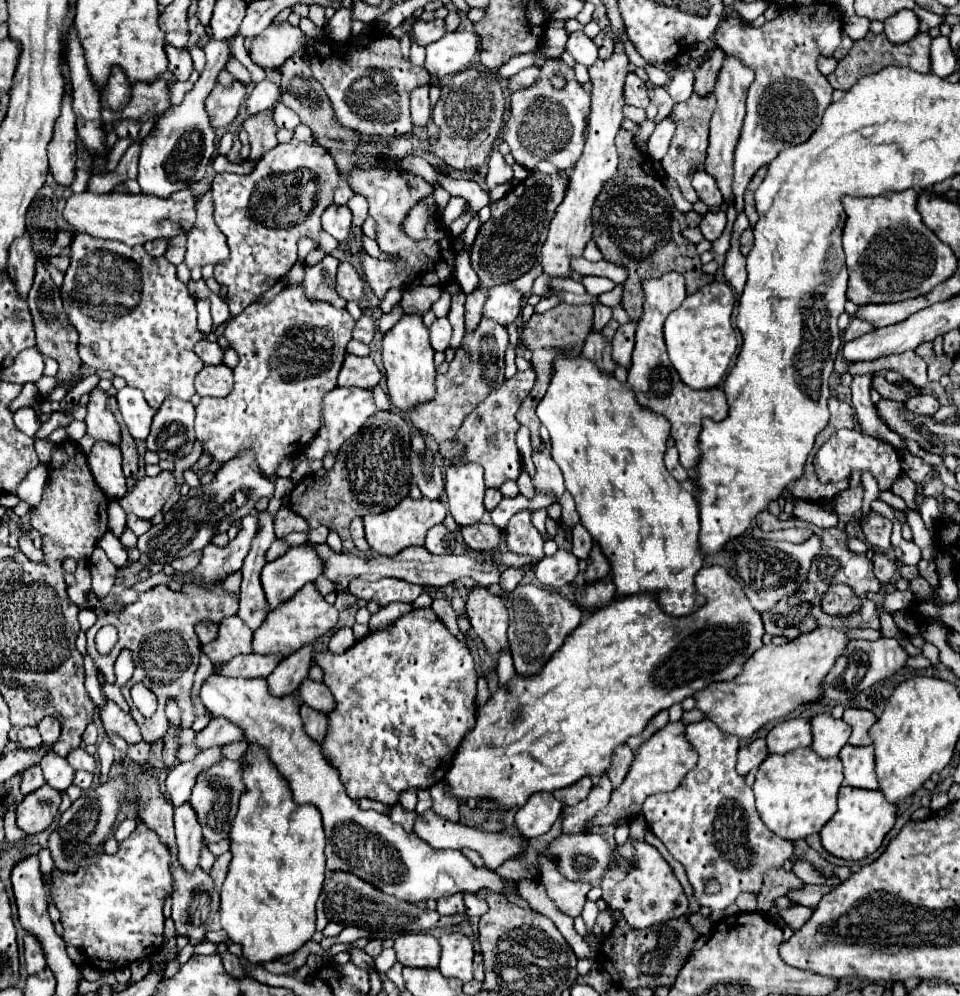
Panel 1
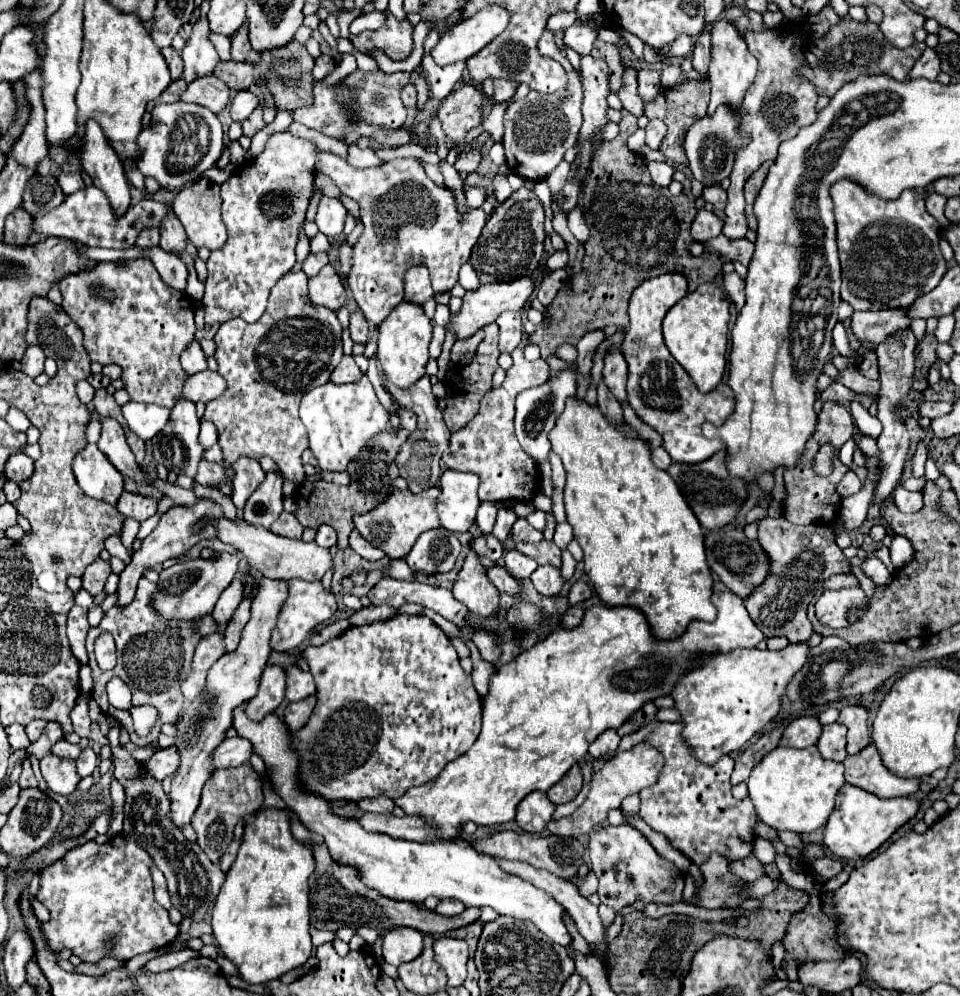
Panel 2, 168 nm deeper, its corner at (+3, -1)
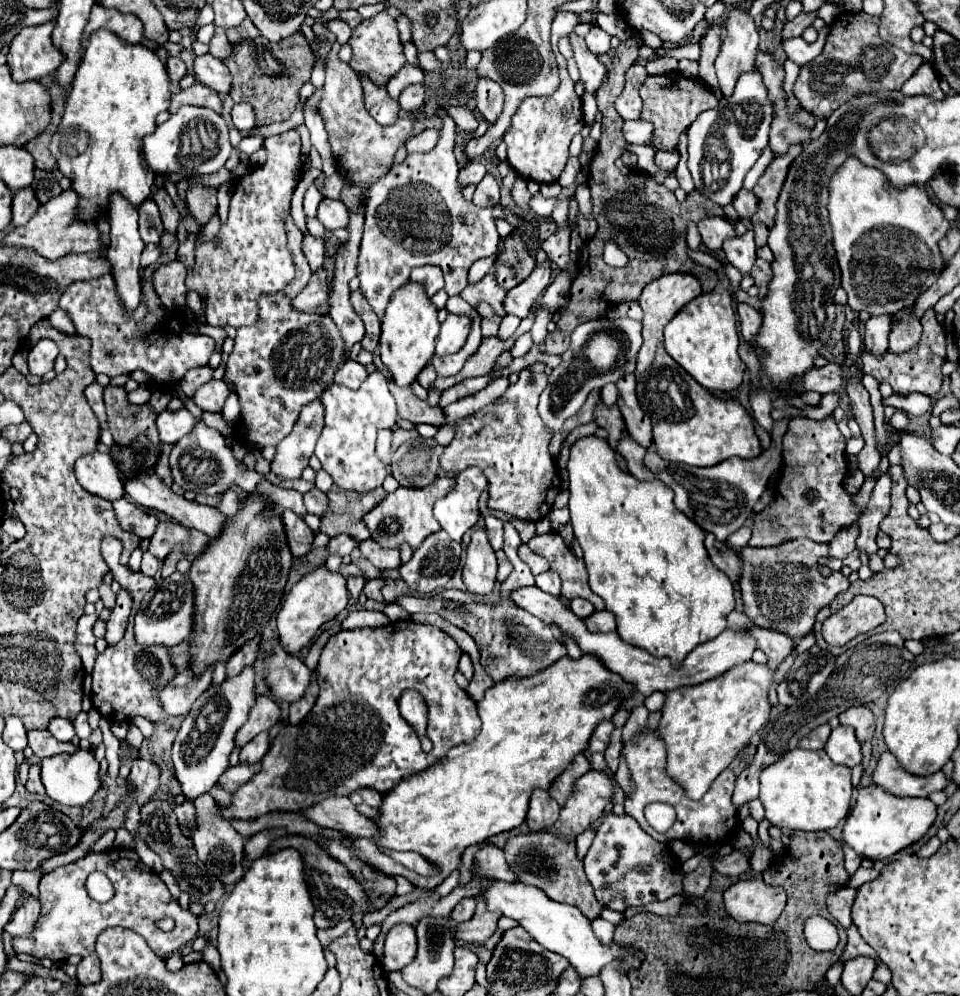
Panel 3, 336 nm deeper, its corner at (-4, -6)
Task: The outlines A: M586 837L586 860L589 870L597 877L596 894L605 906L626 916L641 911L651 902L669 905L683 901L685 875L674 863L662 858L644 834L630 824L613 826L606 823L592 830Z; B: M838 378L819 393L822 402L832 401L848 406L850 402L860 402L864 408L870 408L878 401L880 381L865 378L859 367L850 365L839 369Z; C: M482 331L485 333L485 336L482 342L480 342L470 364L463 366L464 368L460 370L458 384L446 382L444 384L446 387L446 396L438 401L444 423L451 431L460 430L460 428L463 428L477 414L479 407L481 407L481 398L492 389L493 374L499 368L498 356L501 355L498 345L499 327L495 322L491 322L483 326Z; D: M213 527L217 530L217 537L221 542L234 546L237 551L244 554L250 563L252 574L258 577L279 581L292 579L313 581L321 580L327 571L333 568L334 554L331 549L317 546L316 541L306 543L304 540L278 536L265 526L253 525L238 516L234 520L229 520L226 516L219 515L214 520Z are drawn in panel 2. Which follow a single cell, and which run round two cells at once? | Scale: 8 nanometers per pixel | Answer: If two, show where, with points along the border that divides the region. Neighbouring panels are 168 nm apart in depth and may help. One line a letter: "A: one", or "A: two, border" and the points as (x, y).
A: one
B: two, border (835, 382), (837, 381), (856, 392), (877, 395)
C: one
D: one

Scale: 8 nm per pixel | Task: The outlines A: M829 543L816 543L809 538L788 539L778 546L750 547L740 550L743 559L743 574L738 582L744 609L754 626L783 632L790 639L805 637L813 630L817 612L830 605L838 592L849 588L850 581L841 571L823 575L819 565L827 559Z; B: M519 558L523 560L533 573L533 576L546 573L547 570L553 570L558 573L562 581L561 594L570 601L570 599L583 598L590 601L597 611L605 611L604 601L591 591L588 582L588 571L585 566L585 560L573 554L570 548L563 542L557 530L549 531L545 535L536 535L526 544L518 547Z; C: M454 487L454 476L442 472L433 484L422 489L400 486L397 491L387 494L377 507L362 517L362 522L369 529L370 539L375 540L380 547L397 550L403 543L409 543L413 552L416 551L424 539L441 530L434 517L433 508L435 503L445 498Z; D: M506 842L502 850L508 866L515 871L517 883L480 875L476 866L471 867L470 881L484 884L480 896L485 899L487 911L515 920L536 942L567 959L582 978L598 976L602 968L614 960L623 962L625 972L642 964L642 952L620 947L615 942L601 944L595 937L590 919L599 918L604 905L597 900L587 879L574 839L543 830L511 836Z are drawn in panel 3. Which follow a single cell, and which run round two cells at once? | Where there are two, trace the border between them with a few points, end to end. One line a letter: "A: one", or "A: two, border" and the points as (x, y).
A: one
B: two, border (526, 543), (536, 554), (539, 554), (548, 562), (550, 569)
C: one
D: two, border (518, 882), (537, 886), (555, 901), (576, 906), (589, 920)

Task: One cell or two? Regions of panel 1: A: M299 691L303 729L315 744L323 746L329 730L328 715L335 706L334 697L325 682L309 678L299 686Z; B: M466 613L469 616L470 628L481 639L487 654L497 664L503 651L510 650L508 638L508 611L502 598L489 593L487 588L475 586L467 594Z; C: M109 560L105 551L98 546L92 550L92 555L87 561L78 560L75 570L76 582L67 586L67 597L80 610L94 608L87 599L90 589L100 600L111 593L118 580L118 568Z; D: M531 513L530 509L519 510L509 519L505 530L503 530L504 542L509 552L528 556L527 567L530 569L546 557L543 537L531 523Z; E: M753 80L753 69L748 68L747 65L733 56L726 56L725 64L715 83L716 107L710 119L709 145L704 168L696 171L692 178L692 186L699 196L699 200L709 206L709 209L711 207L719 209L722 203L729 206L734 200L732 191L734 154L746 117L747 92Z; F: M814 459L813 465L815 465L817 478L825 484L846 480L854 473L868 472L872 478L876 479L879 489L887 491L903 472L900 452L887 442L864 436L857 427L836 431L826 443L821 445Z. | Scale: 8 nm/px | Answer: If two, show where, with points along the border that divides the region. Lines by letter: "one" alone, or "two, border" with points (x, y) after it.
A: two, border (302, 704), (308, 704), (327, 716)
B: one
C: two, border (87, 561), (91, 577), (91, 588)
D: one
E: two, border (703, 168), (715, 181), (724, 202)
F: one

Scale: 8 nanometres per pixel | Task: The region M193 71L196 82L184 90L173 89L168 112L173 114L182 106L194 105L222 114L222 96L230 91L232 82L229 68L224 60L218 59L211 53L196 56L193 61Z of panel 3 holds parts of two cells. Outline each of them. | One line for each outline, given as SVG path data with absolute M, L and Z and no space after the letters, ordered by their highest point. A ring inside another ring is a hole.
M206 53L196 56L193 61L193 71L196 82L208 85L211 90L218 91L223 96L230 91L231 74L224 60Z
M195 82L194 85L184 90L173 89L168 112L170 114L176 113L180 107L185 105L209 108L219 114L222 114L221 110L223 109L220 93L211 90L211 87L208 87L208 85L198 82Z

